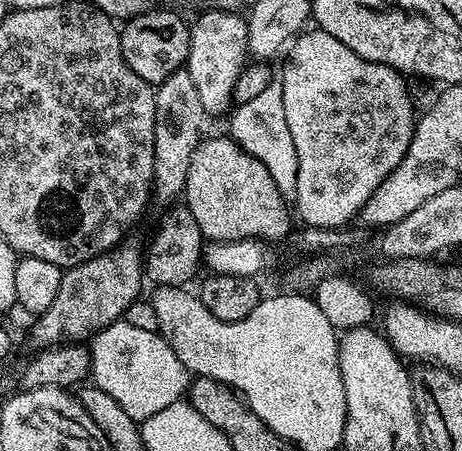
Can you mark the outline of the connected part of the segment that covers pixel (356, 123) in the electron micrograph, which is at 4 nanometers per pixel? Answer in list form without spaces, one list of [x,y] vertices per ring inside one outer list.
[[[312,28],[313,30],[306,29],[301,32],[299,36],[292,41],[287,55],[289,54],[285,66],[283,68],[282,76],[279,76],[279,81],[283,90],[283,103],[285,109],[285,115],[289,131],[291,131],[291,137],[295,142],[295,148],[298,158],[298,176],[297,186],[295,192],[295,210],[303,218],[302,223],[304,225],[323,228],[337,228],[342,229],[358,217],[361,209],[364,208],[365,202],[369,200],[373,193],[381,185],[385,178],[398,166],[403,160],[407,150],[412,142],[412,136],[414,134],[417,112],[413,110],[413,102],[409,96],[406,77],[396,71],[395,68],[389,67],[383,63],[369,62],[367,59],[361,58],[357,53],[349,47],[345,46],[343,42],[334,38],[333,35],[320,28]]]

